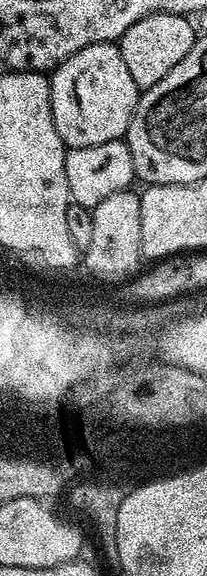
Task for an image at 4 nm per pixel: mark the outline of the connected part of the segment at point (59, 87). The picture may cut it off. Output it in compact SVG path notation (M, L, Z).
M99 41L90 47L82 47L74 55L70 55L57 69L51 70L52 86L52 118L54 127L68 149L78 147L94 147L98 143L110 143L121 140L130 127L130 119L136 110L141 89L136 86L126 62L122 59L119 44L111 41Z

